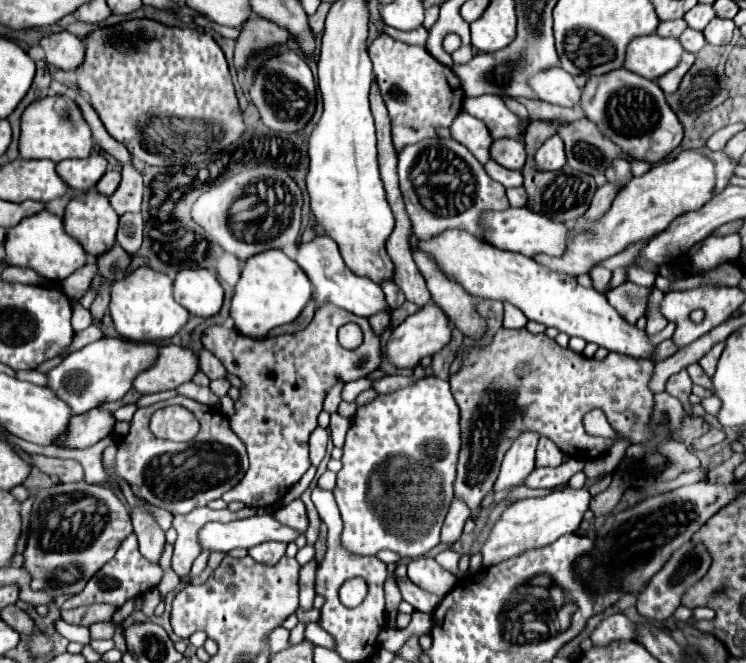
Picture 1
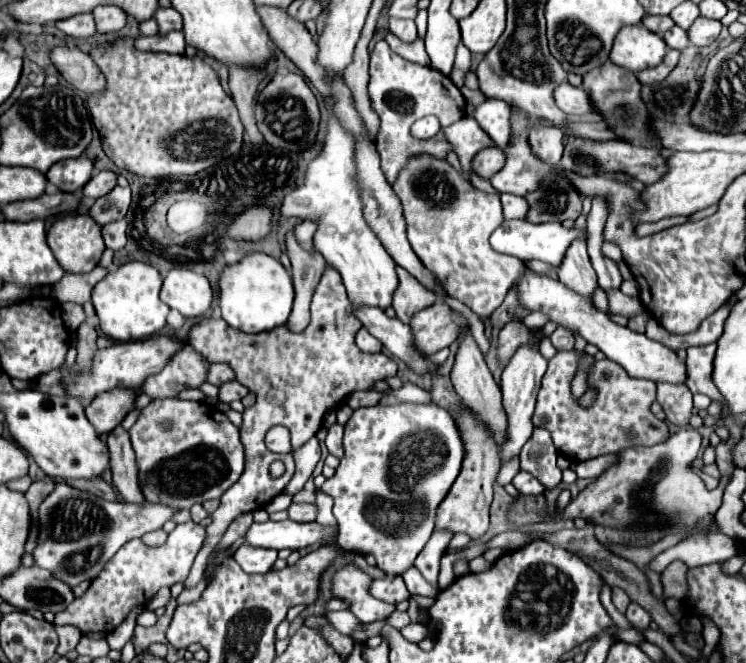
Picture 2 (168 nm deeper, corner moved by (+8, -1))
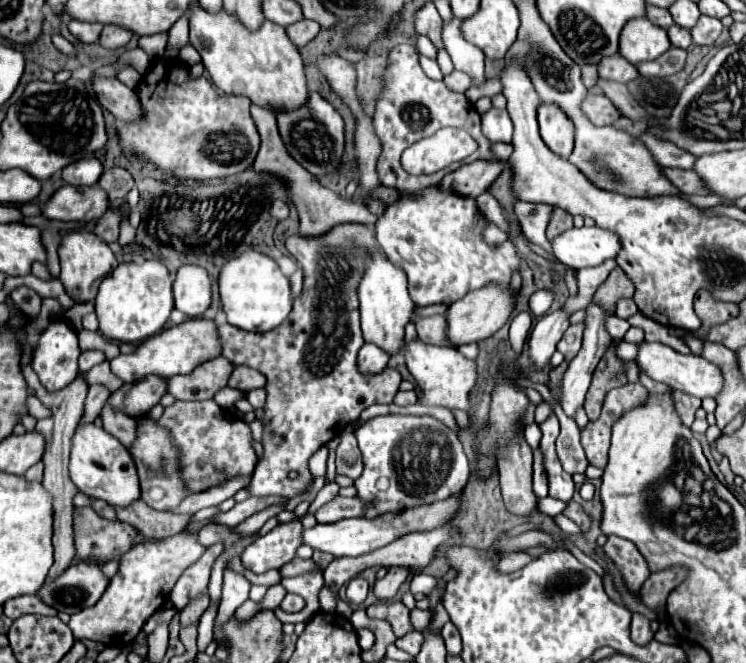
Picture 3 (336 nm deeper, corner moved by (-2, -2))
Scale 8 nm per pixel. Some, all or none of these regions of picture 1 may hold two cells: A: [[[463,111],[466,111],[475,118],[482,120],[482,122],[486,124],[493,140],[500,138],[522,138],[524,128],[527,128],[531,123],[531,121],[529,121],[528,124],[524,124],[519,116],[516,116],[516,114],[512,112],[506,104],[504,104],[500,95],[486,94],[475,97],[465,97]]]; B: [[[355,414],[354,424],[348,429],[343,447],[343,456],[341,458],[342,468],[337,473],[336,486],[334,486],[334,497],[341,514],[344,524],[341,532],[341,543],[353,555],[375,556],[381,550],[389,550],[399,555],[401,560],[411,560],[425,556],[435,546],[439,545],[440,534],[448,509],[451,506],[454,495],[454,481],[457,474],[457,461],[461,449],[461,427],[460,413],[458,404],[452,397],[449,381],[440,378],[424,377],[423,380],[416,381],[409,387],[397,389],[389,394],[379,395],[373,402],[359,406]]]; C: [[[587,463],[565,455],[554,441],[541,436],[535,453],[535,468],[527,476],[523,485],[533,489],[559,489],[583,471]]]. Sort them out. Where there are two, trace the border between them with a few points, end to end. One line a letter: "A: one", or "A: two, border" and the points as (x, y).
A: one
B: one
C: two, border (566, 456), (555, 467), (535, 467)

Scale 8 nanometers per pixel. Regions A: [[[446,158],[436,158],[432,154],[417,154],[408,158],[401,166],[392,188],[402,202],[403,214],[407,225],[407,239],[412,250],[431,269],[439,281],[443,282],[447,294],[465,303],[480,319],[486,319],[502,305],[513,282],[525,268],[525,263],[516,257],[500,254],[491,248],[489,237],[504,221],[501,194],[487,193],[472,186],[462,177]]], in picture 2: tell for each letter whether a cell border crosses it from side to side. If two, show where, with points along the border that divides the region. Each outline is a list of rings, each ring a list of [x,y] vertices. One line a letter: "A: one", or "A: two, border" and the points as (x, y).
A: one

